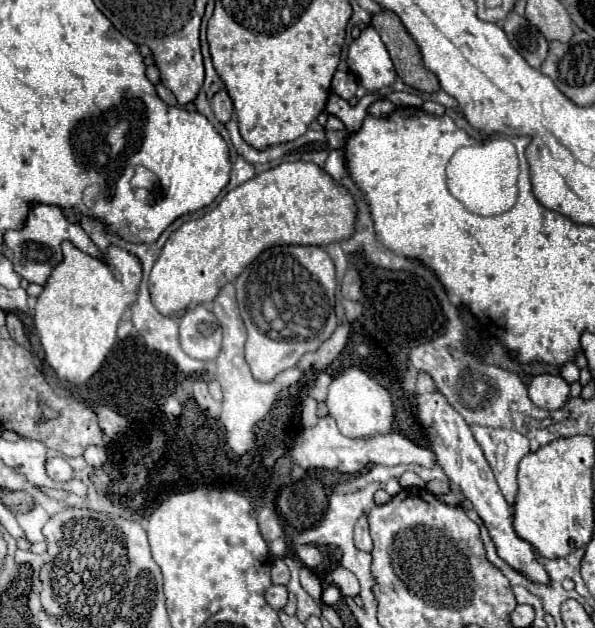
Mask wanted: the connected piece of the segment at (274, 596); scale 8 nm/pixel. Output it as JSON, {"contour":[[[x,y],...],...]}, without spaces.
{"contour":[[[272,584],[272,586],[266,590],[264,598],[266,598],[266,602],[268,602],[274,610],[282,610],[282,608],[286,606],[286,602],[288,602],[286,586],[276,586],[276,584]]]}

